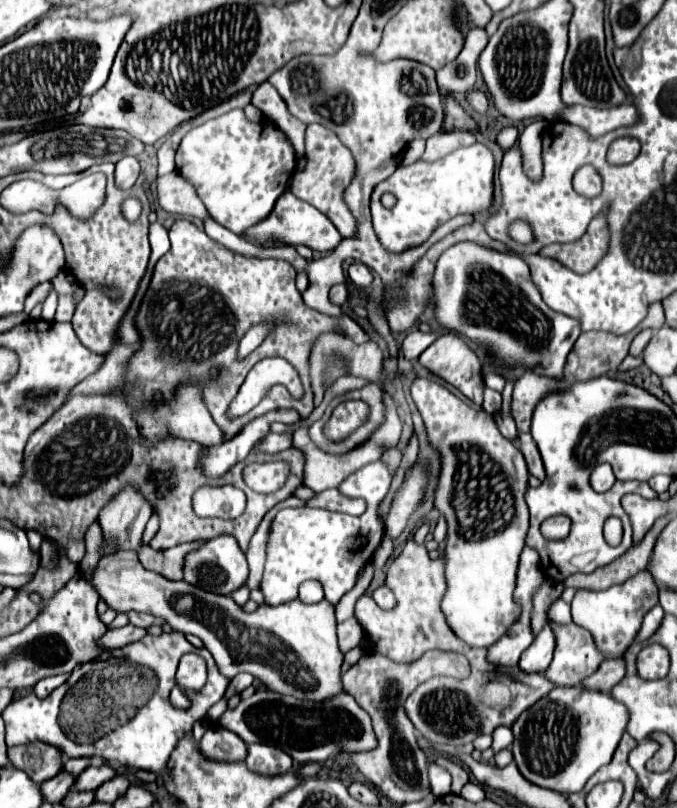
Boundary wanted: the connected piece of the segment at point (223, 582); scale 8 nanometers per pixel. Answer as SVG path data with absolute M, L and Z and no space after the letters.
M218 535L206 541L196 551L190 551L184 559L184 581L190 585L198 585L200 589L208 589L210 593L230 595L238 587L244 585L248 577L248 563L238 547L238 541L232 535Z

